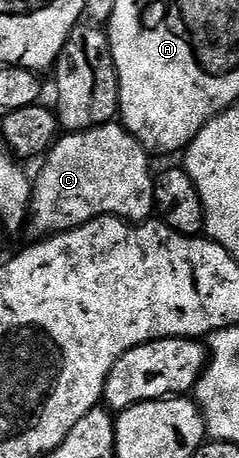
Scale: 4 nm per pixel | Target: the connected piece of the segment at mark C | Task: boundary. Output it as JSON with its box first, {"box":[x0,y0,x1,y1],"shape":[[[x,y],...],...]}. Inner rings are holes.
{"box":[29,123,156,234],"shape":[[[122,123],[102,124],[88,132],[72,132],[60,135],[42,161],[43,169],[33,180],[29,228],[39,234],[68,232],[80,228],[102,216],[116,216],[118,220],[142,222],[156,215],[155,176],[151,172],[151,160],[147,149],[142,148]]]}

